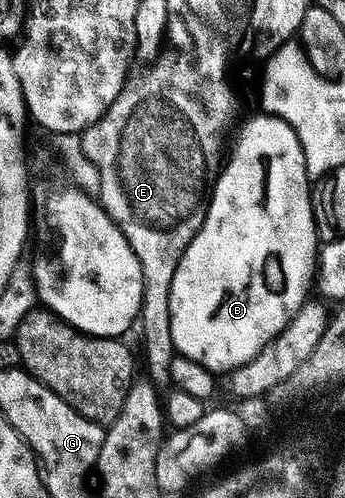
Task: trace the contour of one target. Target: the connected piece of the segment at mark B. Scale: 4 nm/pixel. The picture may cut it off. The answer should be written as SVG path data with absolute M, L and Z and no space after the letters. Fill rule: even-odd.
M257 112L254 118L249 118L241 126L241 135L233 142L233 151L228 151L223 165L211 186L209 207L205 213L203 224L199 232L191 240L191 244L183 252L179 264L175 268L173 283L169 289L167 313L171 316L171 336L173 349L182 358L190 358L203 368L214 372L232 372L247 364L256 356L268 342L273 342L275 336L283 330L290 320L299 312L299 308L310 297L309 286L314 285L315 271L319 257L319 241L317 242L319 227L313 218L313 200L311 197L311 179L305 170L303 148L299 144L299 136L295 134L291 124L277 118L274 114Z

